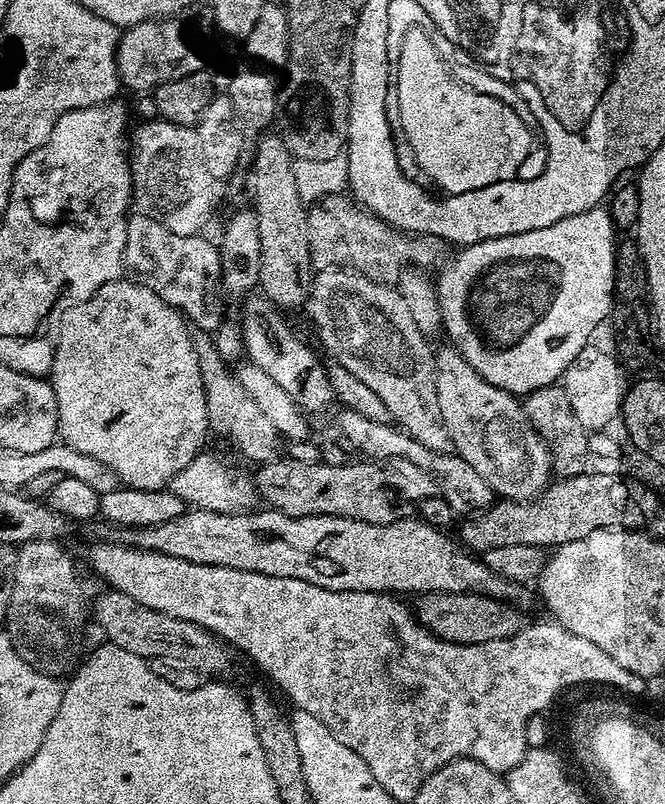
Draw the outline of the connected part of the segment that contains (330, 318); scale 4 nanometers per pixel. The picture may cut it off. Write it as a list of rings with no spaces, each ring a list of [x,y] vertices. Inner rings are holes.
[[[321,268],[312,277],[312,290],[308,294],[307,311],[312,311],[312,320],[320,331],[320,340],[331,359],[340,364],[358,382],[366,382],[390,410],[393,421],[405,432],[409,432],[422,446],[435,452],[447,452],[452,448],[446,426],[442,422],[442,410],[438,410],[438,390],[436,389],[436,357],[429,337],[422,335],[414,326],[402,294],[391,284],[370,282],[360,272],[351,268]]]

